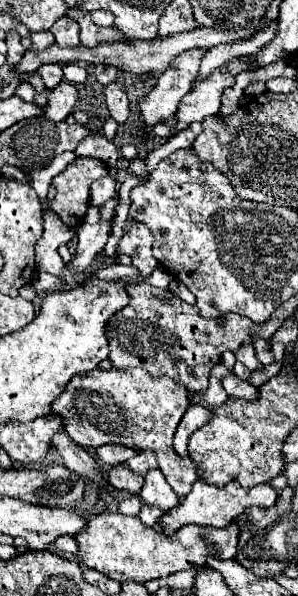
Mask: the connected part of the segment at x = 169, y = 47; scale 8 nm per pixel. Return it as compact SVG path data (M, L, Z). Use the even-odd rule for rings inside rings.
M253 20L247 28L241 30L219 30L219 28L195 28L189 32L179 32L179 34L171 34L167 38L157 38L157 40L137 40L137 42L113 42L113 44L101 44L95 48L87 48L87 46L75 46L75 48L59 48L57 44L53 44L51 48L43 50L43 52L27 52L23 56L23 60L19 62L21 72L35 72L39 66L43 64L59 64L59 62L75 62L75 60L85 60L91 64L111 64L115 68L121 68L125 72L133 72L133 74L145 74L145 72L163 72L165 68L171 66L173 58L177 58L181 52L185 50L193 50L193 48L203 48L209 50L217 44L223 42L233 42L233 40L241 40L241 38L249 38L253 34L253 30L261 24L261 20Z

